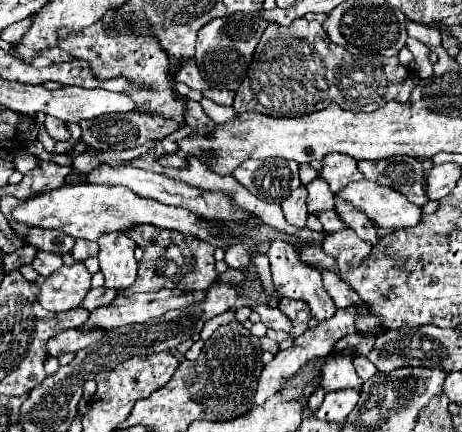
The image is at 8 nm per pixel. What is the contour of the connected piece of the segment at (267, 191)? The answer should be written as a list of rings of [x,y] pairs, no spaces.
[[[283,158],[245,160],[233,172],[233,178],[265,202],[281,202],[301,184],[297,168],[297,162]]]

